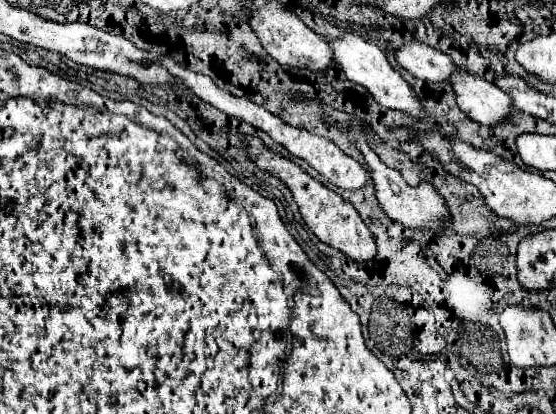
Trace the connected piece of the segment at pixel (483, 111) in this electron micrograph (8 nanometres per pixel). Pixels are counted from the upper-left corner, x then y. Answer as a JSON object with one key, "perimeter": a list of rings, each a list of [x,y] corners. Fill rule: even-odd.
{"perimeter":[[[455,67],[449,83],[455,91],[459,109],[477,123],[495,125],[513,111],[511,97],[507,93],[503,93],[495,83],[489,83],[461,67]]]}

